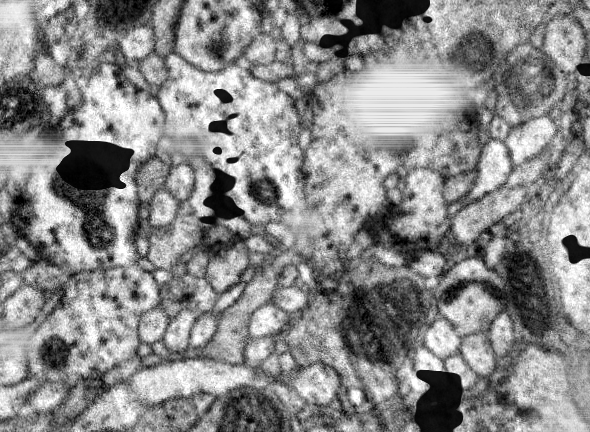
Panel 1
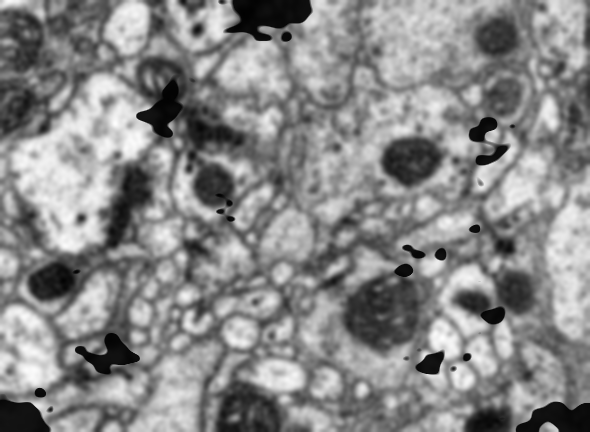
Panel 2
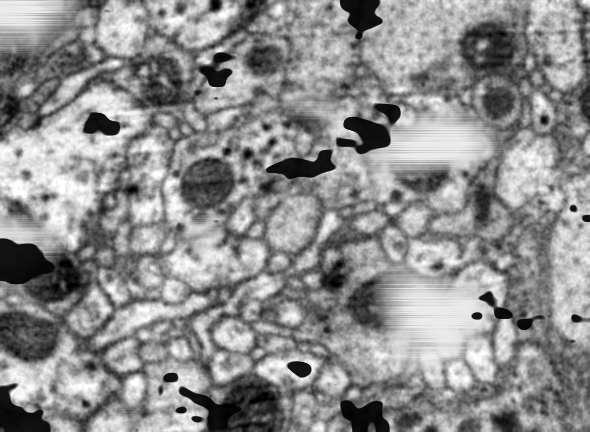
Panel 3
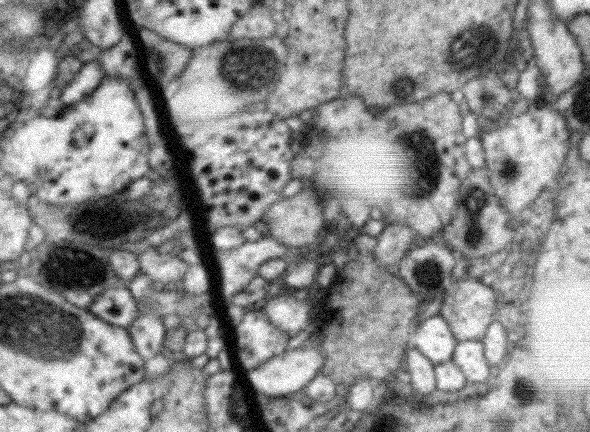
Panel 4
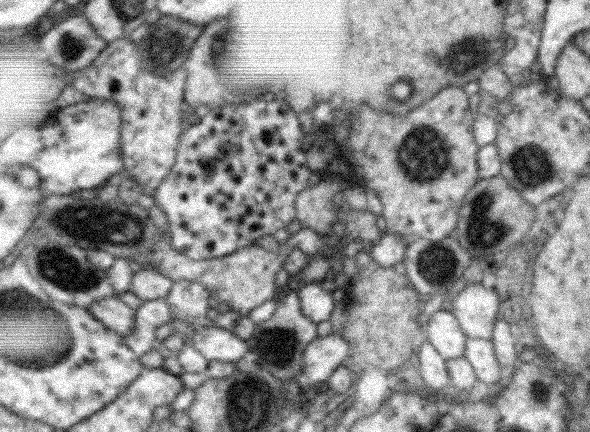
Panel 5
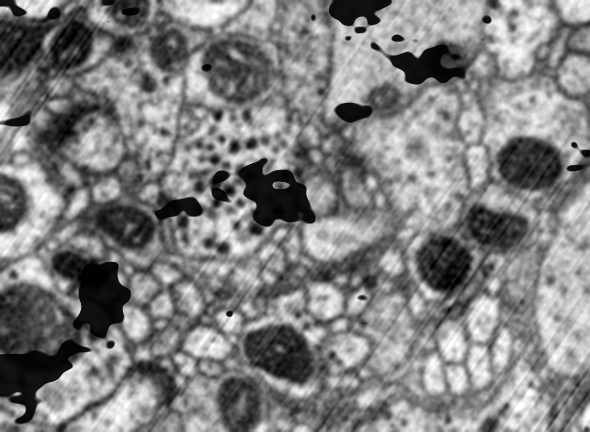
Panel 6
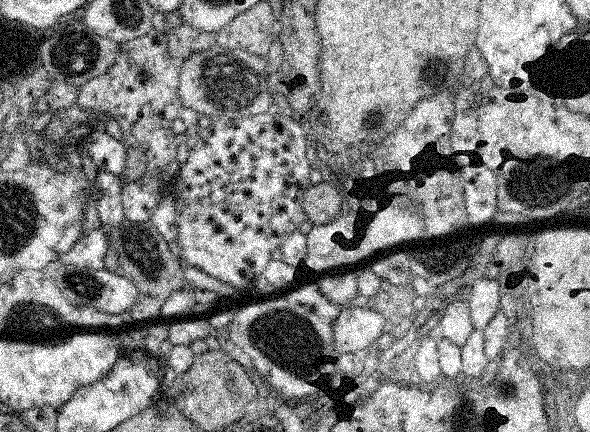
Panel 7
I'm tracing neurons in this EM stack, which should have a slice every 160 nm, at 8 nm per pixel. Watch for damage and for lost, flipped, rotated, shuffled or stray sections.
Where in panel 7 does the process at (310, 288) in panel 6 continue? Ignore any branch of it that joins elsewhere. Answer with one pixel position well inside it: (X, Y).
(339, 284)

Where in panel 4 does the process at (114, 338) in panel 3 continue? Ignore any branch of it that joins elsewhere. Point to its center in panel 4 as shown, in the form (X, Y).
(164, 302)

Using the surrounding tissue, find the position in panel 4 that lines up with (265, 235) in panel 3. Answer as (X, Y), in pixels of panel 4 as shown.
(254, 243)

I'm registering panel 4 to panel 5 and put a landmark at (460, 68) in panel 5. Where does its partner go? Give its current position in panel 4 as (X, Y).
(449, 72)

